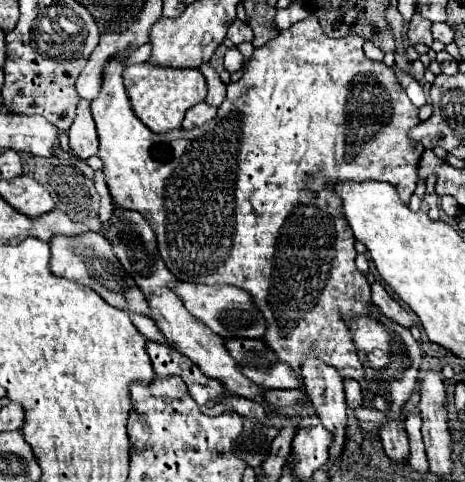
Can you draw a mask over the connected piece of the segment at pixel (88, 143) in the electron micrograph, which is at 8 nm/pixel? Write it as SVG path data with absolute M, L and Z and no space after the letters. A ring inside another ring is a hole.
M79 101L77 105L77 117L69 129L69 149L79 159L89 159L97 155L97 129L91 115L91 101Z

